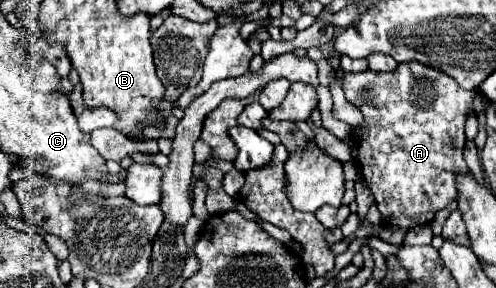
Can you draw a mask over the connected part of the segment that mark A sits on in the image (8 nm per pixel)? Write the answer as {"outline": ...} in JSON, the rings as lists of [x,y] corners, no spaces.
{"outline":[[[403,62],[395,72],[345,74],[343,90],[351,104],[355,104],[365,116],[365,136],[357,142],[357,162],[361,176],[371,188],[377,208],[381,212],[383,226],[399,230],[413,230],[423,224],[431,224],[435,214],[449,206],[457,198],[457,176],[467,176],[469,168],[463,158],[465,146],[465,120],[475,110],[473,90],[463,90],[451,76],[425,66],[421,62]]]}

